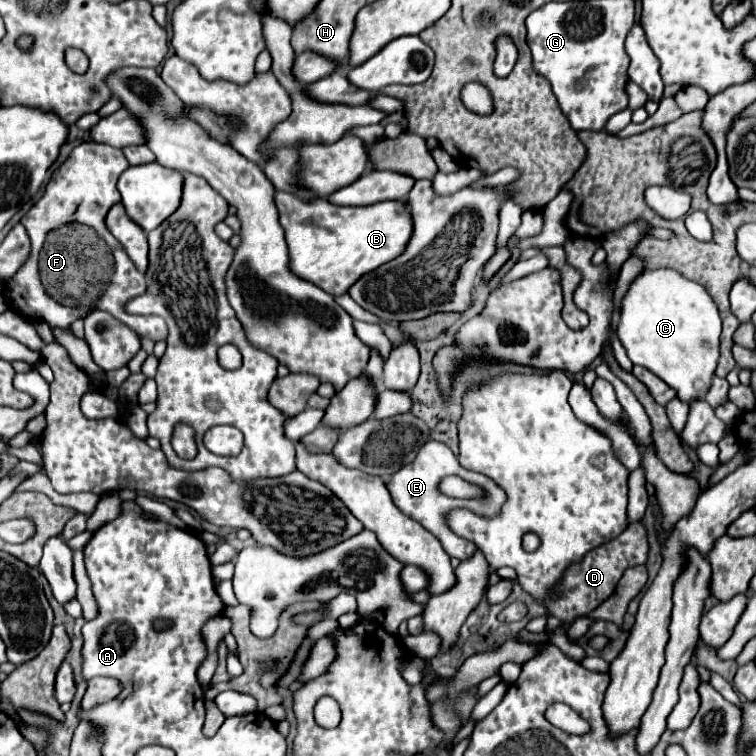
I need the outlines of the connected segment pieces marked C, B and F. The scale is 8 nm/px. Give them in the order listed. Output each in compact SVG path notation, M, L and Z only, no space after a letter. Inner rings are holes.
M669 269L639 273L635 281L631 283L627 295L623 297L617 335L621 337L621 343L625 345L629 359L635 365L647 367L651 373L663 379L671 389L677 391L677 399L681 399L683 403L693 403L709 391L711 379L715 375L717 361L719 361L721 319L719 319L717 307L713 305L711 297L705 293L701 285L685 277L679 277L677 271L669 271Z
M279 191L275 201L279 209L279 223L285 229L285 241L289 245L289 269L297 277L311 281L335 297L345 295L349 287L367 271L373 271L401 255L411 237L411 213L403 201L381 201L365 207L337 207L327 199L301 199L287 191Z
M81 143L81 145L77 145L77 147L71 151L71 155L63 161L63 165L53 171L51 181L47 183L43 197L21 217L21 223L23 223L23 227L27 229L27 235L29 235L29 239L31 239L31 253L29 253L27 261L21 265L21 269L5 283L5 299L7 299L7 305L9 305L11 311L19 313L21 317L25 317L25 319L31 321L31 323L45 321L51 329L69 329L69 325L71 325L75 319L87 317L87 315L91 313L91 305L93 305L93 311L95 311L95 309L103 309L103 311L111 313L117 321L125 323L129 329L133 329L141 339L143 339L143 337L147 337L147 339L151 339L151 341L163 341L163 339L167 339L167 323L165 323L165 319L161 319L161 317L157 317L157 315L129 315L129 313L123 311L123 303L125 303L127 299L137 297L137 295L143 295L143 293L147 291L147 281L145 281L143 273L137 271L137 267L133 265L133 261L129 259L129 255L125 253L125 249L121 247L121 243L109 233L109 229L107 229L107 225L105 225L105 215L107 215L107 211L109 211L115 203L121 203L121 195L119 195L119 191L117 191L117 177L119 177L127 167L129 167L129 163L127 163L125 155L121 153L121 149L115 149L115 147L109 147L109 145L101 145L101 143Z

